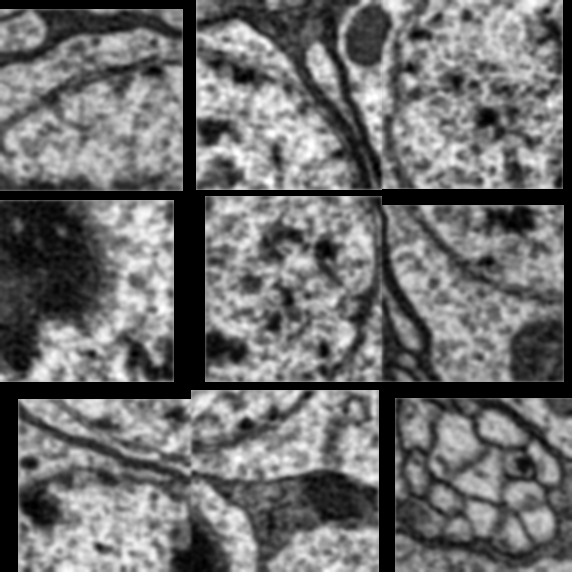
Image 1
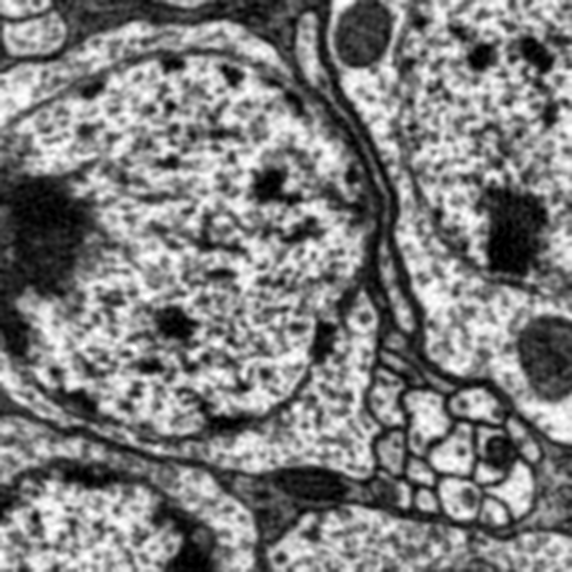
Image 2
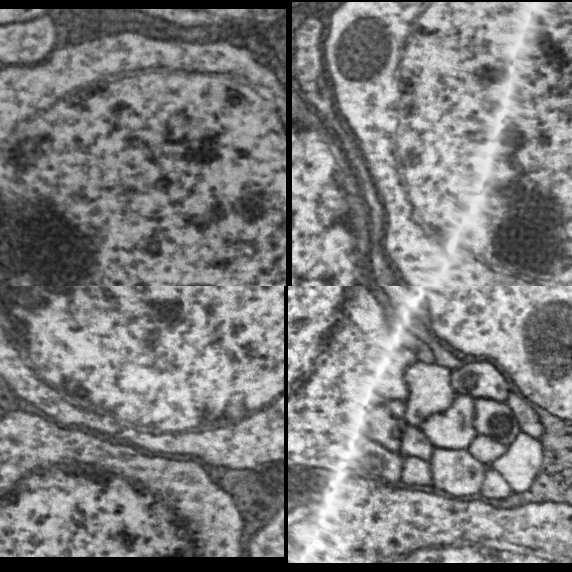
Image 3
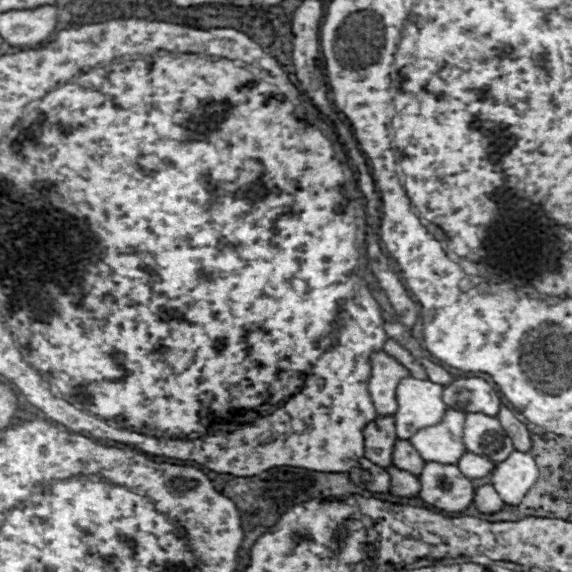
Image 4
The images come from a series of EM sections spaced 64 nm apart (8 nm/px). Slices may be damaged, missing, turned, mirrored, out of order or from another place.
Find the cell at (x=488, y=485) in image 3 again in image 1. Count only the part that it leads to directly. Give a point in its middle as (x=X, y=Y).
(x=511, y=540)

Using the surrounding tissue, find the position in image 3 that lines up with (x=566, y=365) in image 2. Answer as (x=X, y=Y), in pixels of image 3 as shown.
(x=571, y=346)

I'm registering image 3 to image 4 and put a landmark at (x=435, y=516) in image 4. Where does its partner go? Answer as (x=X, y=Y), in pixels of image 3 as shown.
(x=440, y=497)

